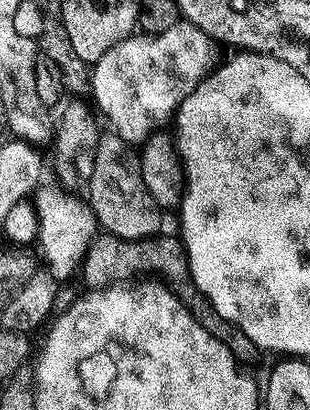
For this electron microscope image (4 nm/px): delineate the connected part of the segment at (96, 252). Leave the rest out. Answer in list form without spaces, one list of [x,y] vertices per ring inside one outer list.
[[[103,235],[94,242],[93,246],[90,246],[87,257],[90,262],[92,260],[105,261],[106,267],[113,272],[112,280],[117,283],[128,282],[128,277],[141,277],[144,273],[154,273],[157,276],[154,278],[164,282],[170,292],[192,311],[194,319],[208,333],[219,338],[236,355],[238,362],[246,363],[245,361],[255,360],[259,356],[257,344],[251,339],[247,339],[247,335],[243,335],[243,331],[239,327],[235,327],[230,321],[220,317],[215,311],[215,307],[207,299],[207,295],[203,295],[203,291],[197,289],[197,284],[191,275],[189,258],[185,255],[185,246],[174,236],[173,238],[169,236],[162,235],[147,241],[128,241],[122,237]]]

